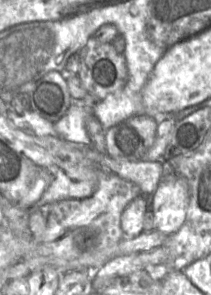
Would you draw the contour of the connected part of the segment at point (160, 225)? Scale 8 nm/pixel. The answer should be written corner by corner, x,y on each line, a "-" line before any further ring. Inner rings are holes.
167,175
150,196
150,210
155,217
156,230
172,235
186,219
189,205
189,187
185,179

